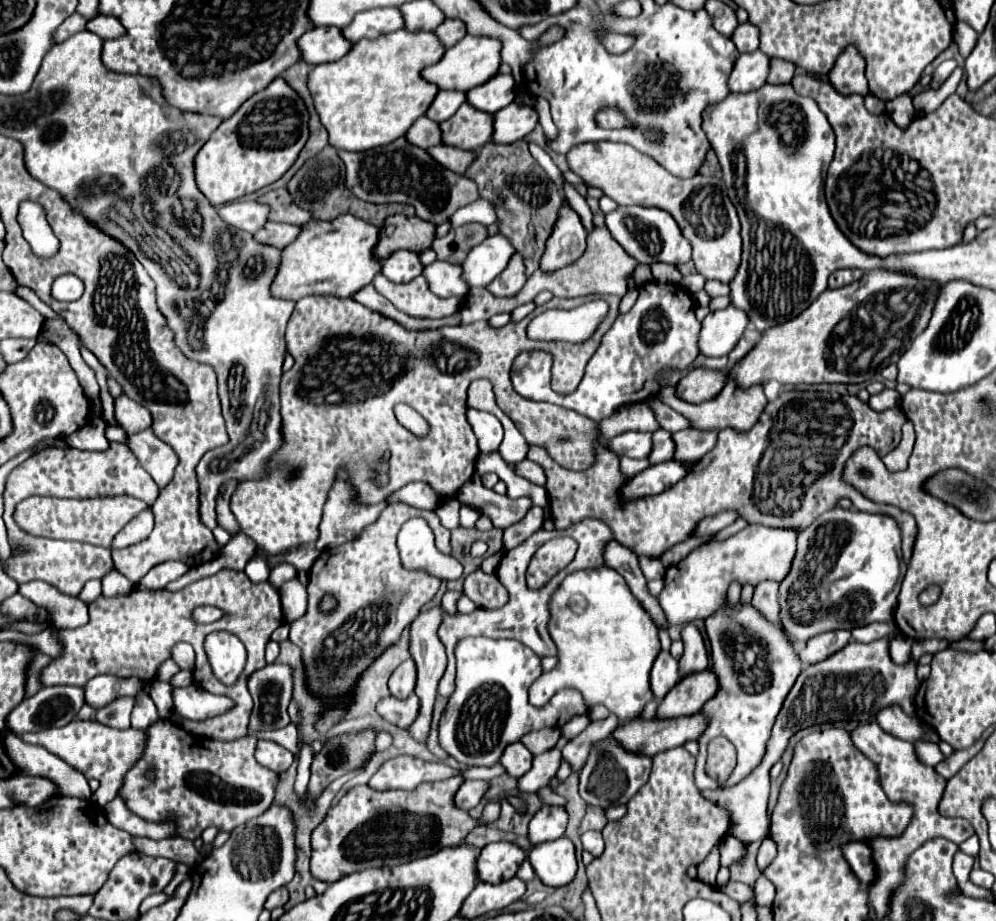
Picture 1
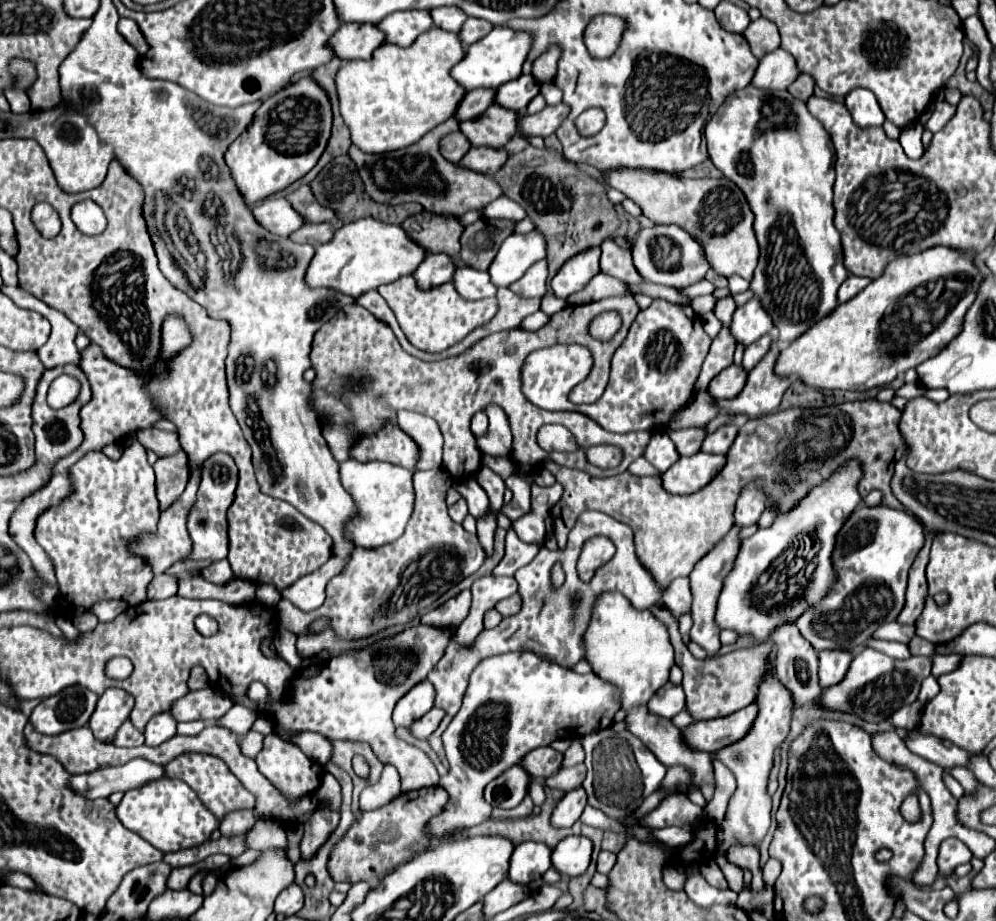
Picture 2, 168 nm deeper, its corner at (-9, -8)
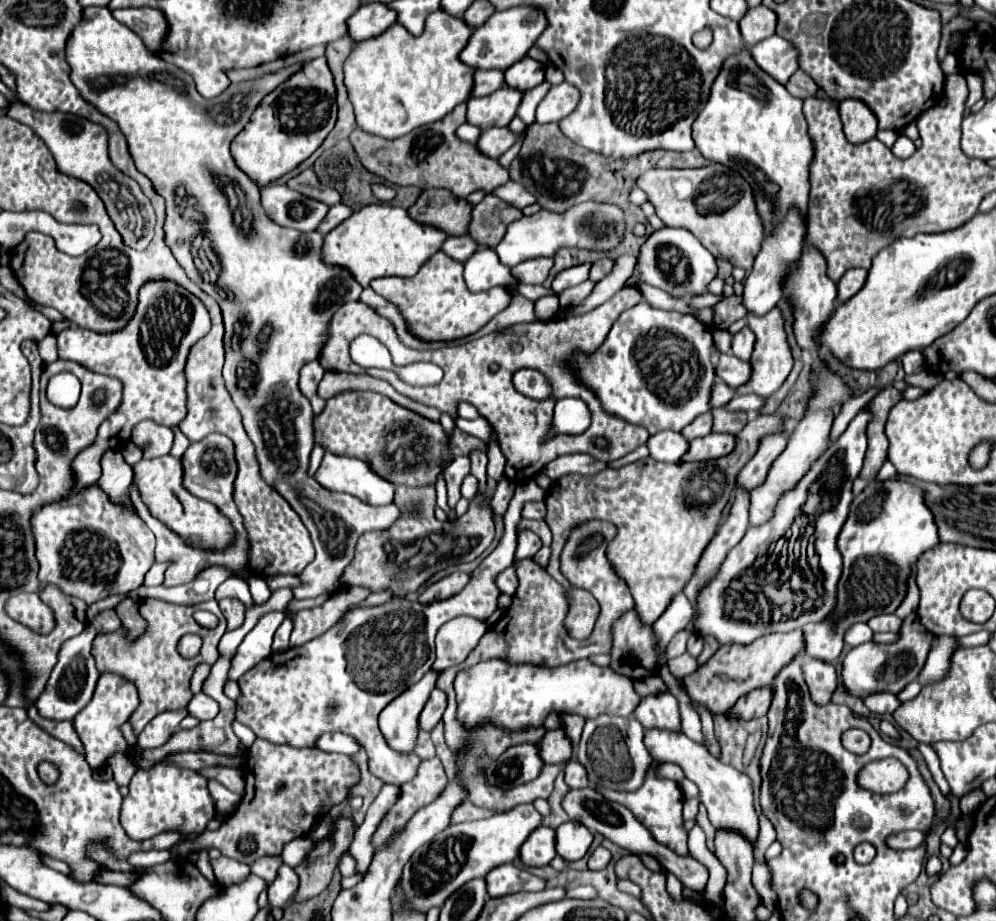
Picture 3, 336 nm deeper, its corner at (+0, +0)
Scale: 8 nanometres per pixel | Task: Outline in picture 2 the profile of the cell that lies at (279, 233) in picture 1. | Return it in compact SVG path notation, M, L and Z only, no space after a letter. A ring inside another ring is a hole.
M333 221L333 223L319 223L319 225L303 225L301 229L297 229L295 233L289 235L291 241L295 243L307 243L313 247L319 247L321 243L329 241L333 231L341 227L341 221Z

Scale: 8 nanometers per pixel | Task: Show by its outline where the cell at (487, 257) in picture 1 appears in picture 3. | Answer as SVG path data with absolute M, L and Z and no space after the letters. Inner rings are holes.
M584 201L570 207L564 213L552 211L538 211L536 215L522 217L508 225L504 239L498 243L496 253L504 265L518 265L528 259L536 257L554 257L562 247L578 247L578 249L594 249L594 251L612 251L624 239L626 217L618 205L598 203L598 201Z

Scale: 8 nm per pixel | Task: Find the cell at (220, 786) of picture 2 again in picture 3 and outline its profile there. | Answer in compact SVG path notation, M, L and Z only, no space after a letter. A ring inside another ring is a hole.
M210 769L210 773L202 773L208 779L220 781L224 787L228 787L232 793L242 795L244 793L244 773L236 769Z

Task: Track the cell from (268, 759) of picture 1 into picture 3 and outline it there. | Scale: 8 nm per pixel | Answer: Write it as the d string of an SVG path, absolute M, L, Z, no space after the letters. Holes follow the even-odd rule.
M256 739L248 749L246 769L246 793L236 811L222 821L218 831L204 831L194 845L182 841L182 845L170 849L172 857L188 857L190 851L216 847L224 857L252 865L260 857L280 855L286 843L308 835L322 811L342 803L350 787L360 781L360 769L350 755L324 753L316 747L290 749L262 739Z

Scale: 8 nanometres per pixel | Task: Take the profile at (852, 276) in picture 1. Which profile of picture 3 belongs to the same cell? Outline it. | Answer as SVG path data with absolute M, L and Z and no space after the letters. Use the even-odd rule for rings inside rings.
M850 269L850 271L846 271L844 277L838 281L838 299L836 299L836 303L842 305L848 299L852 299L864 287L866 275L868 275L866 269Z

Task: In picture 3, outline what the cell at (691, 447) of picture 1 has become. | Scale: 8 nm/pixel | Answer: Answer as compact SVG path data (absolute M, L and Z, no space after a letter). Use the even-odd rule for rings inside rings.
M722 407L722 413L714 413L714 431L716 433L740 433L748 423L748 415L744 411L728 411Z

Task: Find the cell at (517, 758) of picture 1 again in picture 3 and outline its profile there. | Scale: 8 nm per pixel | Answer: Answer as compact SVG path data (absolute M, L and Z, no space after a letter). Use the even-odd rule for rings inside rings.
M564 729L548 731L540 741L540 747L542 747L542 757L548 765L566 763L572 757L572 741L564 733Z

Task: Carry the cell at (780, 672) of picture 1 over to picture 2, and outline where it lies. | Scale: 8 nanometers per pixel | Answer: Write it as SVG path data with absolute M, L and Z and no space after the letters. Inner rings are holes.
M767 671L763 681L757 687L757 717L747 733L747 737L735 741L733 745L727 745L725 749L715 751L711 755L713 759L719 759L733 775L737 781L737 789L729 799L727 815L719 827L719 849L727 849L731 841L741 841L741 843L753 843L759 845L761 839L765 837L769 829L769 817L771 817L771 795L767 793L767 783L769 775L773 769L773 755L775 749L781 747L789 733L791 717L793 717L793 695L791 691L775 677L775 671Z

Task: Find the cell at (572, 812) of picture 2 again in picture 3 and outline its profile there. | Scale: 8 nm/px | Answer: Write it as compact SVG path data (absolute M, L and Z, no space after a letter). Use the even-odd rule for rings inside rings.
M570 759L570 765L566 765L566 783L570 789L588 787L588 775L586 769L578 763L578 759Z

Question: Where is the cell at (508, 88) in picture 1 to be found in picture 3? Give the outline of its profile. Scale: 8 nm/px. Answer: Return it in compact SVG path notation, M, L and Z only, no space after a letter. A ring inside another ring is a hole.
M524 57L522 61L506 69L504 79L506 79L506 85L520 89L520 91L528 91L544 81L544 65L540 61Z

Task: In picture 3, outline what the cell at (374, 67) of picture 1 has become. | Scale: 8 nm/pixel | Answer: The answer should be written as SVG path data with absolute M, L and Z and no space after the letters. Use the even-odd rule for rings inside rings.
M434 11L426 21L424 33L418 37L408 33L406 27L402 27L400 23L394 23L382 35L356 43L344 63L344 83L348 87L348 97L356 111L358 127L368 129L378 137L398 139L420 125L442 119L458 103L468 101L476 69L460 61L460 51L466 47L470 35L472 29L466 25L464 19L448 15L444 11Z

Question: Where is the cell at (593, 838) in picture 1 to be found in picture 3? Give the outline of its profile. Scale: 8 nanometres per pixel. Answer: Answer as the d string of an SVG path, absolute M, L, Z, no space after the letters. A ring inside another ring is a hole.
M598 847L592 855L590 855L590 861L588 861L588 867L590 869L606 869L608 867L608 863L610 863L610 859L612 859L612 855L610 855L610 851L608 849L604 849L604 847Z

